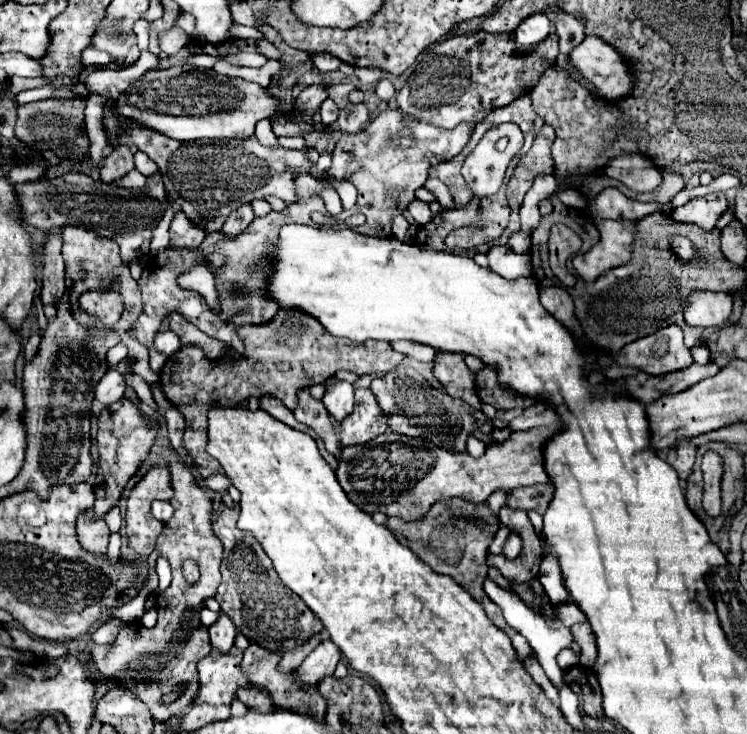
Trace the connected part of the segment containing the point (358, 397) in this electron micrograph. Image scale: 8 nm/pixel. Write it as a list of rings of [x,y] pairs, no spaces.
[[[358,388],[354,392],[354,400],[354,412],[340,424],[342,446],[366,444],[388,430],[386,416],[382,416],[378,402],[368,388]]]

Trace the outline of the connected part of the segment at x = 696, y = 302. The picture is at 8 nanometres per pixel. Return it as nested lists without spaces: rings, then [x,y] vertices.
[[[698,290],[690,296],[684,316],[690,326],[712,328],[712,326],[722,326],[724,320],[730,316],[731,310],[730,294]]]

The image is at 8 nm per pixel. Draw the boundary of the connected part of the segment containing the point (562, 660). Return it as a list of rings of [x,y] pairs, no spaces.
[[[570,648],[561,650],[557,657],[557,663],[563,671],[570,669],[572,666],[579,664],[579,657]]]

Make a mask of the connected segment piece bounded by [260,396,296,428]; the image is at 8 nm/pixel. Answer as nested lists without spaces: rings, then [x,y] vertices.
[[[262,396],[260,398],[260,408],[266,410],[268,414],[272,414],[274,418],[278,418],[280,422],[284,422],[290,428],[296,428],[296,418],[292,414],[292,410],[288,410],[280,400],[272,398],[272,396]]]

